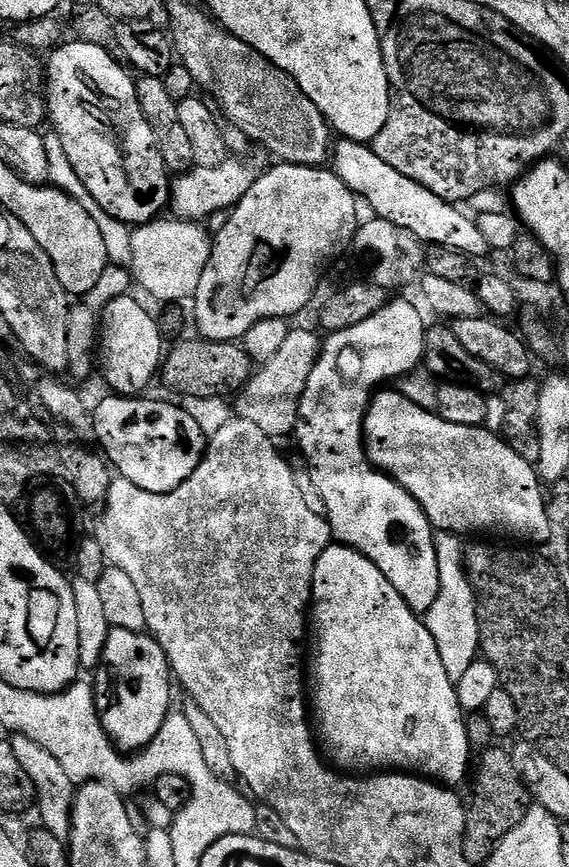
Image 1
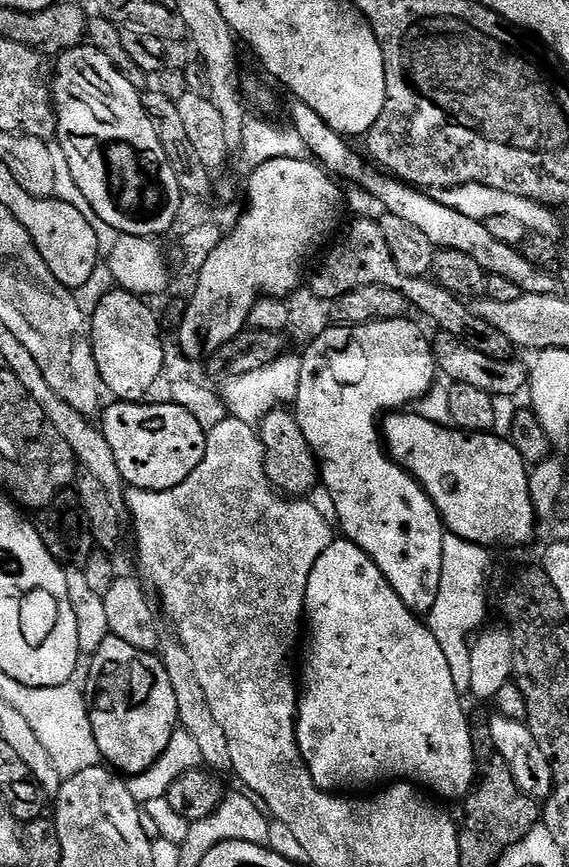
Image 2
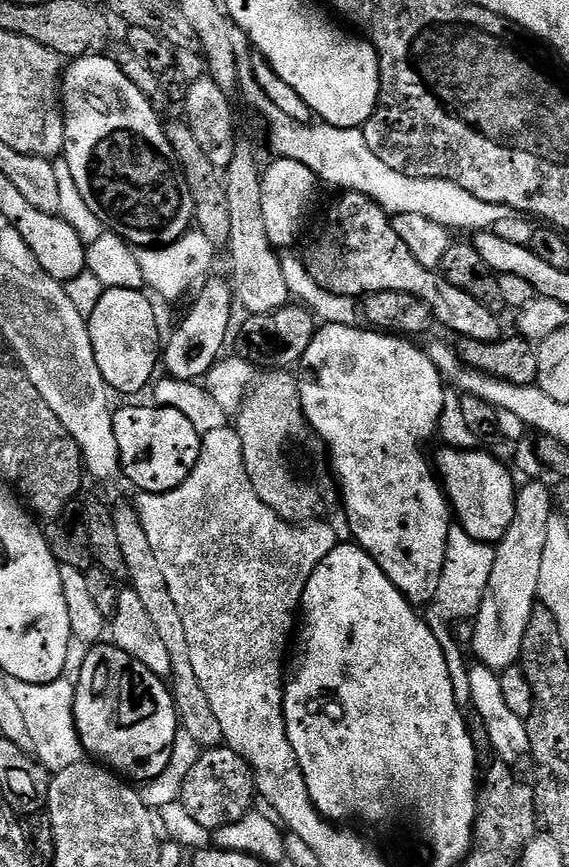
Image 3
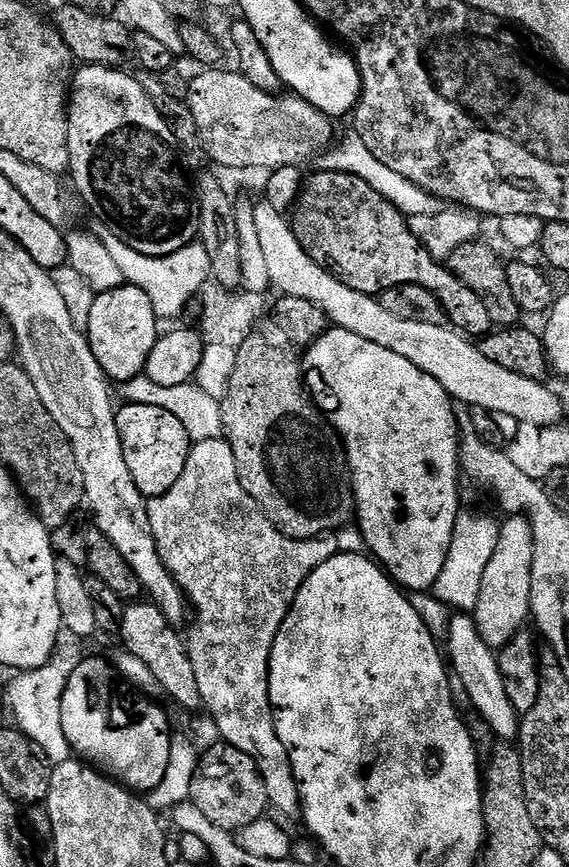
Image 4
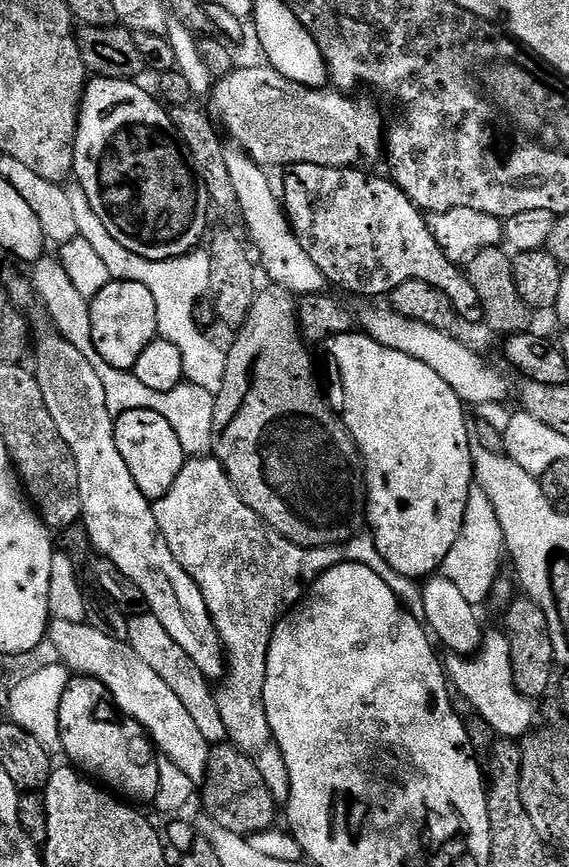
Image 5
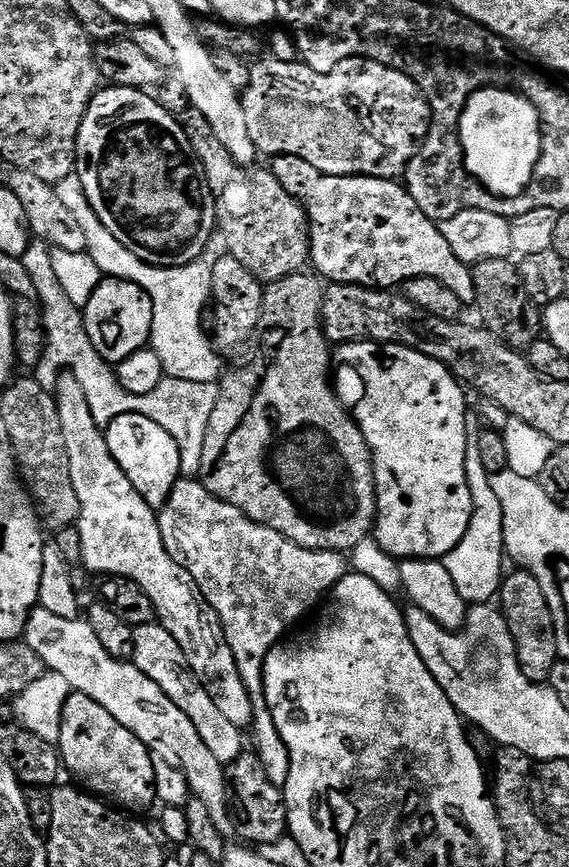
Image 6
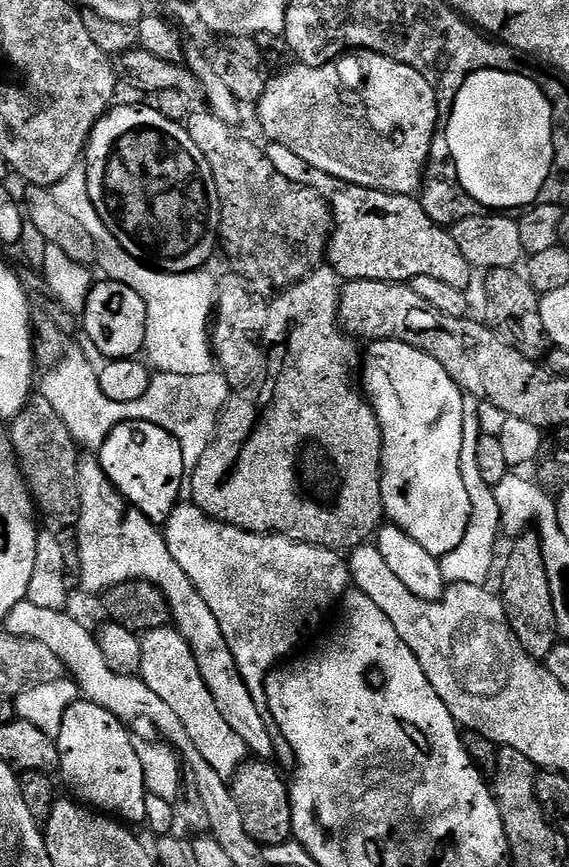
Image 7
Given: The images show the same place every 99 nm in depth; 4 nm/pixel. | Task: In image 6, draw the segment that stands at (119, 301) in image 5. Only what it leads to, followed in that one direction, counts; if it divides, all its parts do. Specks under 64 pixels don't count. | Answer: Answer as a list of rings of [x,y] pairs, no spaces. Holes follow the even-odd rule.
[[[101,279],[94,298],[83,308],[84,329],[95,350],[112,366],[119,366],[130,354],[141,351],[151,341],[154,310],[152,300],[134,282]]]

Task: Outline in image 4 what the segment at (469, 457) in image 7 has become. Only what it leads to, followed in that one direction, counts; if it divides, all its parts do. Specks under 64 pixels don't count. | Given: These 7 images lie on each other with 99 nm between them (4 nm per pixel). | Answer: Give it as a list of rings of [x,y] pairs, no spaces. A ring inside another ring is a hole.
[[[462,510],[455,520],[446,565],[443,566],[438,582],[432,589],[436,599],[458,612],[475,611],[479,591],[482,588],[483,573],[486,571],[486,565],[494,556],[499,537],[500,527],[497,521],[494,522],[490,517],[482,514]]]

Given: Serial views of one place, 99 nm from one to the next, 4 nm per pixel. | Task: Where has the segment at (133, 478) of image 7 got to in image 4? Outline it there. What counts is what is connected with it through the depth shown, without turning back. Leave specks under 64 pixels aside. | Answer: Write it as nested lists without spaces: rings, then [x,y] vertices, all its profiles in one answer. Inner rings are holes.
[[[125,403],[123,407],[117,411],[116,425],[126,466],[130,466],[130,478],[134,478],[145,498],[166,494],[170,486],[182,478],[182,470],[186,470],[188,450],[193,445],[186,434],[186,426],[182,426],[170,410],[162,410],[162,406]]]

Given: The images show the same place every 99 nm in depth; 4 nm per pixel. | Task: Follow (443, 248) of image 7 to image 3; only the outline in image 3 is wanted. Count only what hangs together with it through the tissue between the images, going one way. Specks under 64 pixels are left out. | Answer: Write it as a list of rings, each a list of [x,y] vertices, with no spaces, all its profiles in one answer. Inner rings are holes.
[[[341,191],[340,196],[328,208],[328,217],[324,220],[324,229],[320,232],[320,237],[308,248],[308,256],[303,257],[304,265],[308,267],[310,278],[322,286],[322,290],[330,290],[339,296],[351,296],[353,298],[363,298],[369,292],[381,292],[382,290],[394,290],[402,294],[414,294],[414,298],[422,298],[426,306],[430,306],[433,321],[444,328],[449,328],[456,338],[474,338],[478,342],[494,342],[501,339],[500,332],[501,317],[495,312],[486,310],[482,302],[470,298],[466,290],[458,290],[446,282],[446,278],[441,276],[439,271],[422,266],[414,254],[410,254],[410,246],[398,238],[398,230],[394,230],[392,217],[382,210],[382,206],[375,204],[366,194],[357,192]]]

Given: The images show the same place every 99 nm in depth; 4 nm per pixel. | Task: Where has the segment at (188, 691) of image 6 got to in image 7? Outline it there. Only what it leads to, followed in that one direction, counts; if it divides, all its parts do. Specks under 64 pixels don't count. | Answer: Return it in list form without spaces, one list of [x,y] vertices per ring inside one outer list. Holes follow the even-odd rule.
[[[175,627],[159,628],[150,630],[140,636],[142,646],[142,666],[139,677],[178,718],[182,720],[182,726],[186,728],[186,734],[190,734],[190,742],[210,762],[210,767],[225,778],[235,776],[236,772],[243,766],[245,760],[249,759],[250,753],[246,742],[230,730],[226,718],[218,714],[218,706],[214,706],[214,698],[210,690],[206,690],[206,682],[202,682],[202,674],[198,674],[198,662],[182,634]]]

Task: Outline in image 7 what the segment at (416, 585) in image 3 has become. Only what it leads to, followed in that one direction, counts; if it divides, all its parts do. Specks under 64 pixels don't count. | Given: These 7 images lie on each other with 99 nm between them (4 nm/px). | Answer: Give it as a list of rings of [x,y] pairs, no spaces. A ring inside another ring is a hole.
[[[373,340],[367,345],[367,348],[368,353],[365,351],[362,356],[362,369],[364,368],[364,376],[362,372],[362,391],[370,401],[372,409],[376,412],[376,417],[382,430],[382,438],[384,439],[384,463],[380,473],[384,515],[391,523],[397,524],[407,536],[414,538],[414,542],[418,542],[418,546],[422,546],[422,550],[426,550],[432,556],[441,558],[450,554],[462,542],[471,516],[470,496],[466,492],[466,487],[462,480],[461,467],[459,466],[459,458],[462,457],[463,402],[466,397],[465,393],[460,391],[460,387],[454,382],[454,378],[450,378],[450,374],[446,374],[442,362],[430,358],[430,354],[426,354],[414,346],[406,346],[406,342]]]

